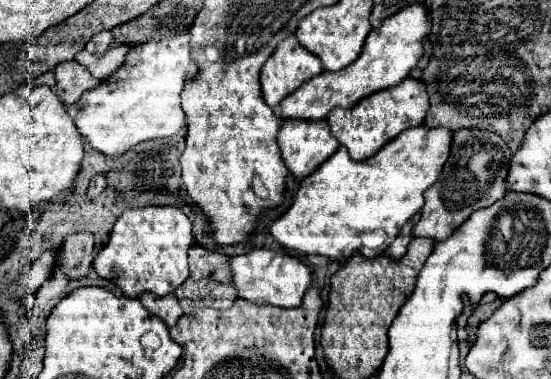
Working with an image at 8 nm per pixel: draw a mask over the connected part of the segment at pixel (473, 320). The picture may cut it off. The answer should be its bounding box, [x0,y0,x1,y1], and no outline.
[466,300,502,338]

